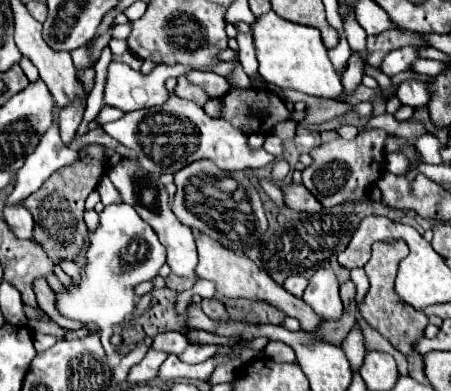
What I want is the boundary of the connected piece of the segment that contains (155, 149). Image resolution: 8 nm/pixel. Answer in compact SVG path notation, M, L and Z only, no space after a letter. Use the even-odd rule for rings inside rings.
M171 95L169 101L165 101L155 109L137 109L137 111L125 113L119 121L105 123L103 129L113 139L117 139L119 143L123 143L125 147L137 153L137 161L143 171L157 173L157 175L177 173L185 165L199 159L209 159L215 165L219 165L219 169L225 169L225 171L265 167L275 159L265 149L249 151L247 137L239 129L235 129L225 119L209 117L203 111L203 107L195 105L193 101L181 99L177 95Z

